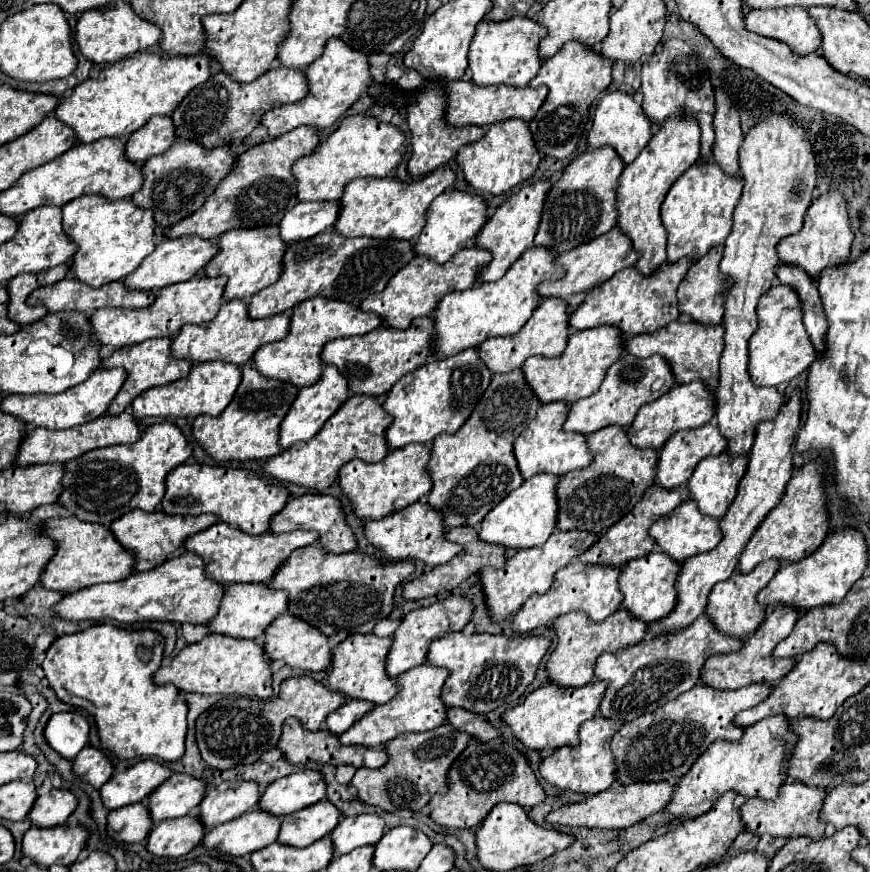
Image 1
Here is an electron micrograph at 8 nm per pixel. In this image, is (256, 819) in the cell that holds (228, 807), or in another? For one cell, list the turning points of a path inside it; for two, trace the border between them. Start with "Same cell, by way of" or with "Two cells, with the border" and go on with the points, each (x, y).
Two cells, with the border (205, 832), (209, 832), (218, 824), (224, 824), (224, 822), (239, 818), (242, 814), (258, 806)

